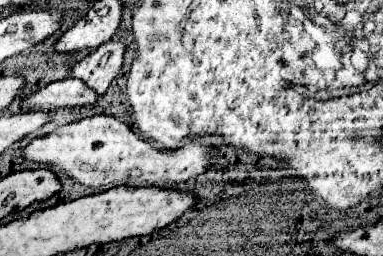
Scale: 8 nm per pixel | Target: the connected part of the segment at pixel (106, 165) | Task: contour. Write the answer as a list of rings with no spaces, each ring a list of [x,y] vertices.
[[[97,115],[77,123],[69,123],[53,131],[51,135],[37,137],[25,147],[25,159],[35,163],[53,165],[59,171],[73,177],[85,187],[117,187],[117,185],[173,185],[205,173],[215,155],[213,149],[201,145],[199,139],[191,139],[189,145],[177,151],[155,151],[153,145],[141,141],[125,123],[115,117]]]

